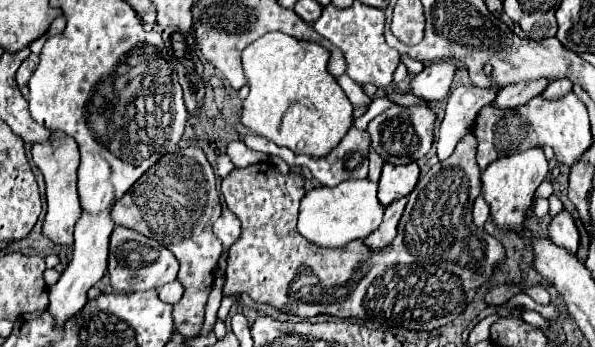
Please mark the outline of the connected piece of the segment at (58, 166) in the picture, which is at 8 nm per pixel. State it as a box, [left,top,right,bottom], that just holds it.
[32,133,82,247]

